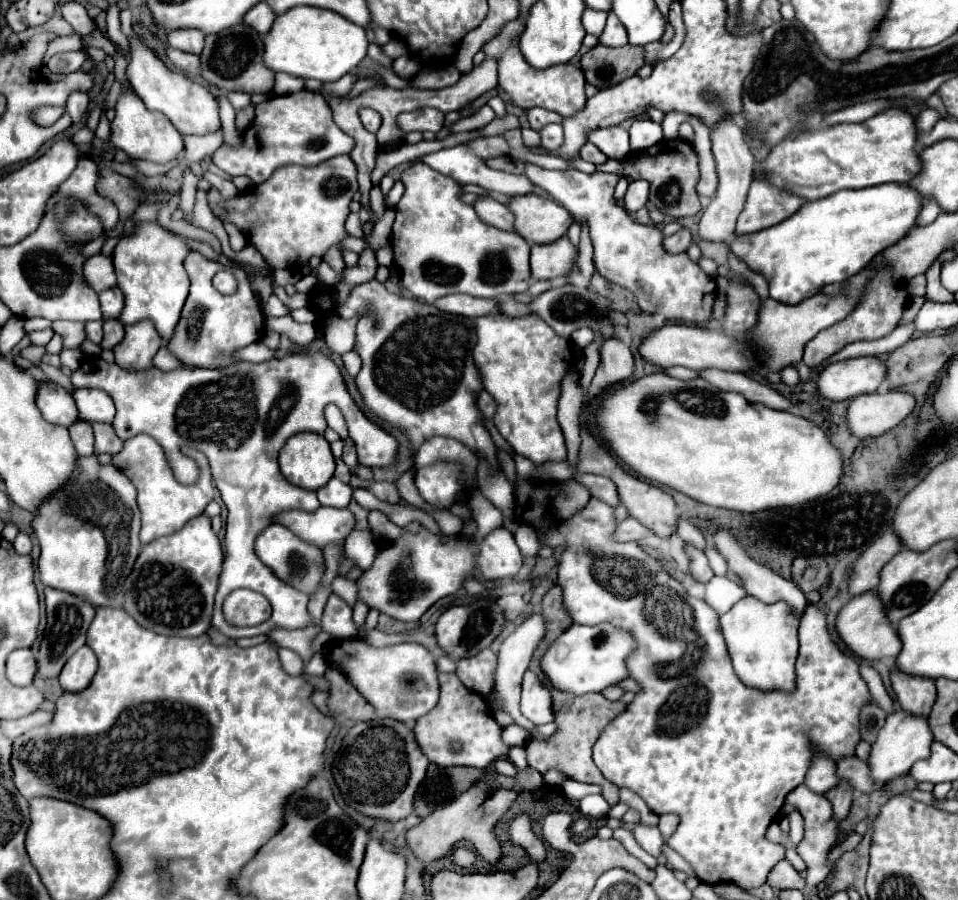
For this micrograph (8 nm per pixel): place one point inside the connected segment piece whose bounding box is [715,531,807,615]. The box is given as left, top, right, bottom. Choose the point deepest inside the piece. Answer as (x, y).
(761, 582)

